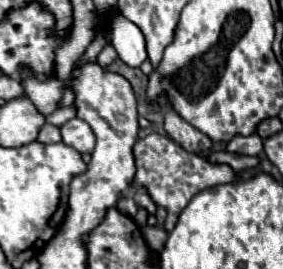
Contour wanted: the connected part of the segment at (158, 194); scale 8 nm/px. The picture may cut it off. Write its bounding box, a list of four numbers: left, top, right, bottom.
[134,133,234,231]

